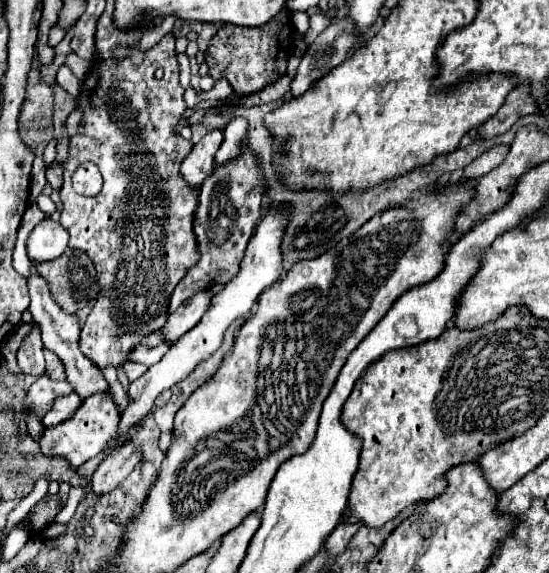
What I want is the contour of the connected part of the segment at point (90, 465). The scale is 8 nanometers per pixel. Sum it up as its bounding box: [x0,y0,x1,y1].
[78,452,107,485]

